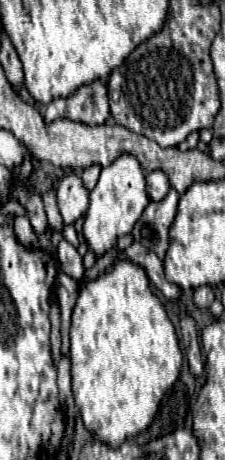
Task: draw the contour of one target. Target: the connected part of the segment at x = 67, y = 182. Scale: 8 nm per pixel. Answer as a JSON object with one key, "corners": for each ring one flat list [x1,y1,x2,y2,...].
{"corners":[[74,172,66,174,58,184,58,208,64,218,64,224,74,224,74,220,84,216,88,204,90,192,86,190,82,178]]}

